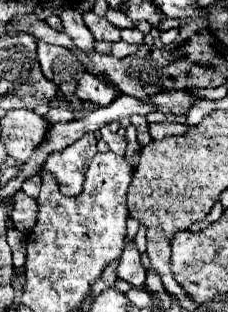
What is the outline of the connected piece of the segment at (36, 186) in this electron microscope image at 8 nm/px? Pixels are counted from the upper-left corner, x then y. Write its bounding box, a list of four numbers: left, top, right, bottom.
[22,174,42,198]

